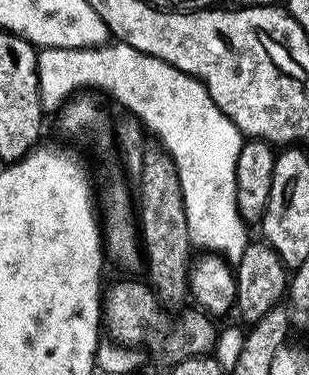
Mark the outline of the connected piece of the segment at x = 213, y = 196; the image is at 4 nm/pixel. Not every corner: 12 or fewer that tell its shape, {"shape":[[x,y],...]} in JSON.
{"shape":[[119,42],[41,48],[40,107],[112,92],[168,149],[197,249],[242,258],[242,134],[203,84]]}

